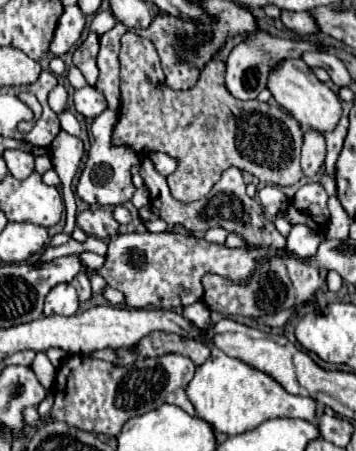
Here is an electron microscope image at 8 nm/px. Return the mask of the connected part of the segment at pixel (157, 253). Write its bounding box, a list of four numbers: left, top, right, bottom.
[71,232,277,308]

